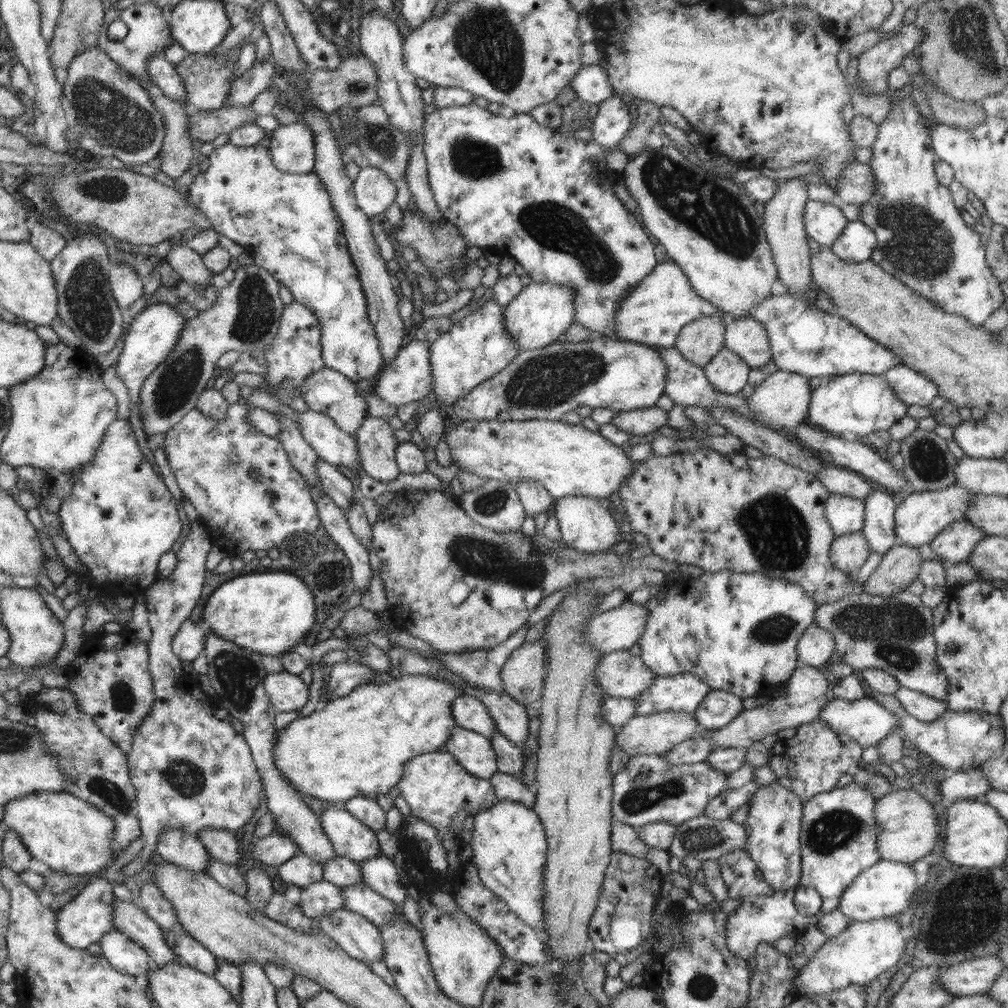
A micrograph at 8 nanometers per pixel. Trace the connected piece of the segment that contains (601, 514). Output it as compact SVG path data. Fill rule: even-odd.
M566 496L554 500L552 513L561 526L562 542L566 547L584 553L610 551L622 540L619 516L611 511L606 503L593 497Z

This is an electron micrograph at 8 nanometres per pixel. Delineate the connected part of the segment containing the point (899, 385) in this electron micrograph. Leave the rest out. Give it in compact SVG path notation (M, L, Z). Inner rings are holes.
M904 364L890 368L884 374L884 379L890 383L894 395L908 406L918 404L918 406L928 407L938 396L936 383Z

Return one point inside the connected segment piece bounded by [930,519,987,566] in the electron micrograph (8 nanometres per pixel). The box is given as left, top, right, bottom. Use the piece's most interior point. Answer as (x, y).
(956, 543)

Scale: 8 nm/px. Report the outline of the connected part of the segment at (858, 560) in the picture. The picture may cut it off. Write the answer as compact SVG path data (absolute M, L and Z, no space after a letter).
M861 531L835 537L831 545L832 563L848 574L856 572L866 563L871 549Z

